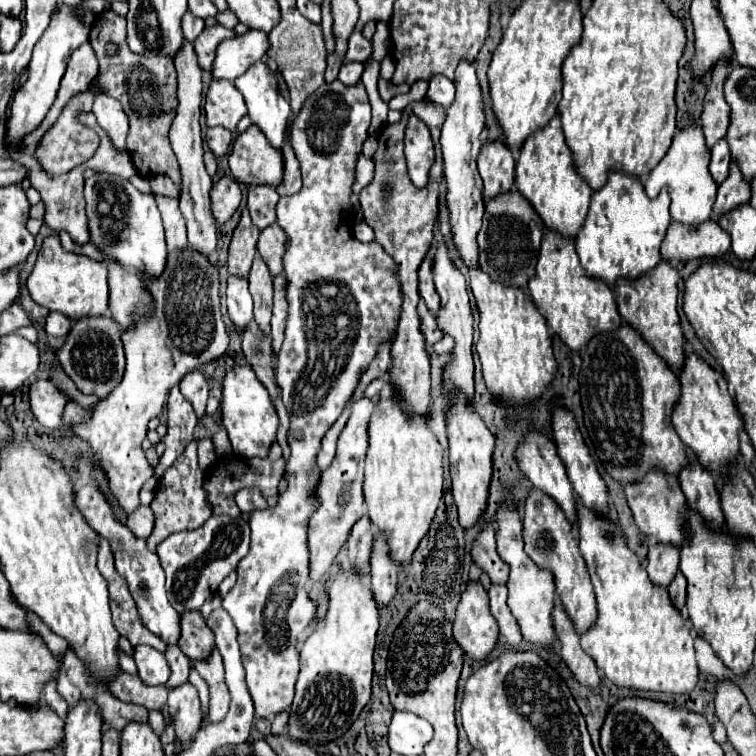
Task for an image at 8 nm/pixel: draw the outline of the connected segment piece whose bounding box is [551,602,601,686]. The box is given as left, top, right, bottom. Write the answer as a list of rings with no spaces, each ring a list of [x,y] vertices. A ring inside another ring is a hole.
[[[555,604],[553,612],[553,626],[555,626],[555,634],[561,642],[561,658],[565,660],[565,664],[569,666],[569,670],[575,674],[575,678],[585,684],[585,686],[597,686],[599,684],[599,674],[597,674],[597,666],[595,660],[583,652],[581,644],[579,644],[579,634],[573,626],[573,620],[567,616],[563,604]]]

